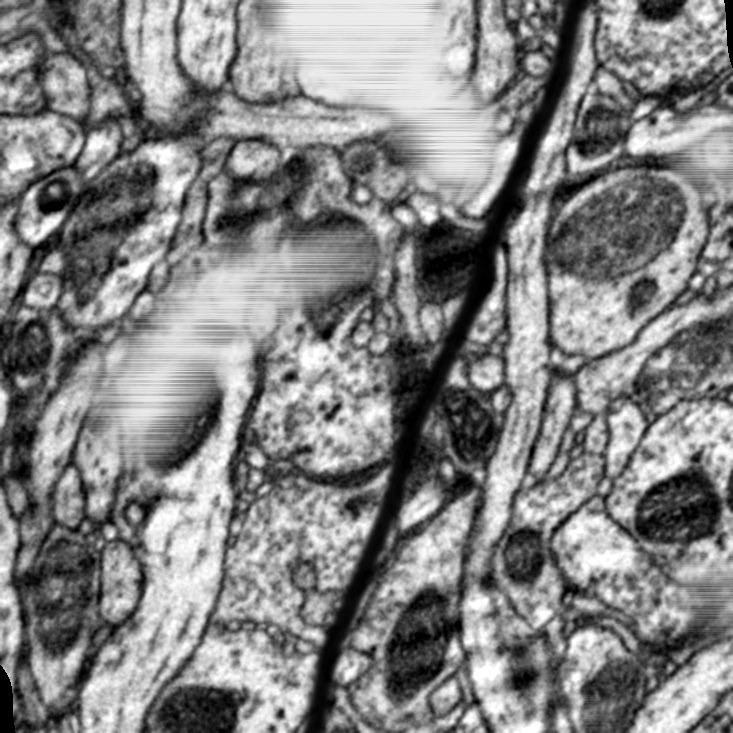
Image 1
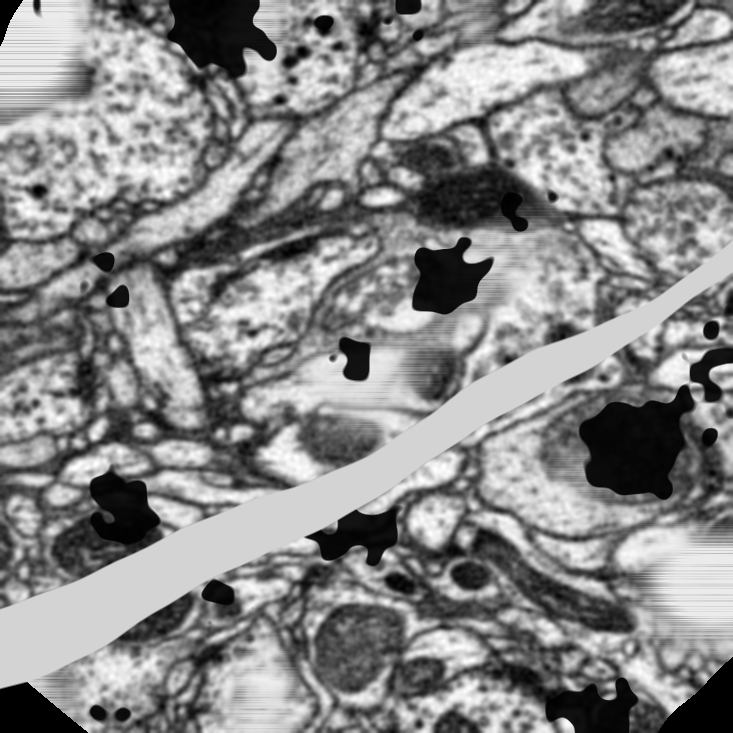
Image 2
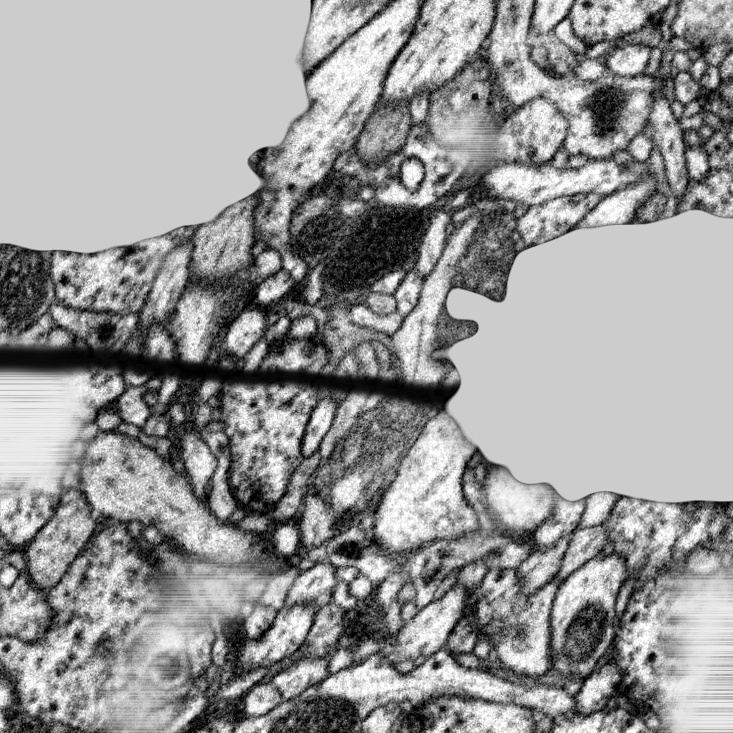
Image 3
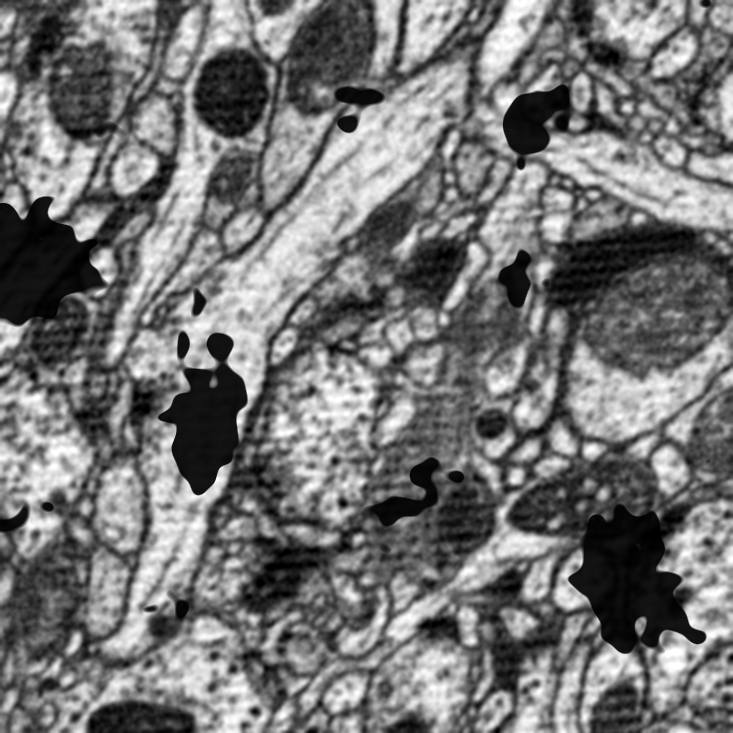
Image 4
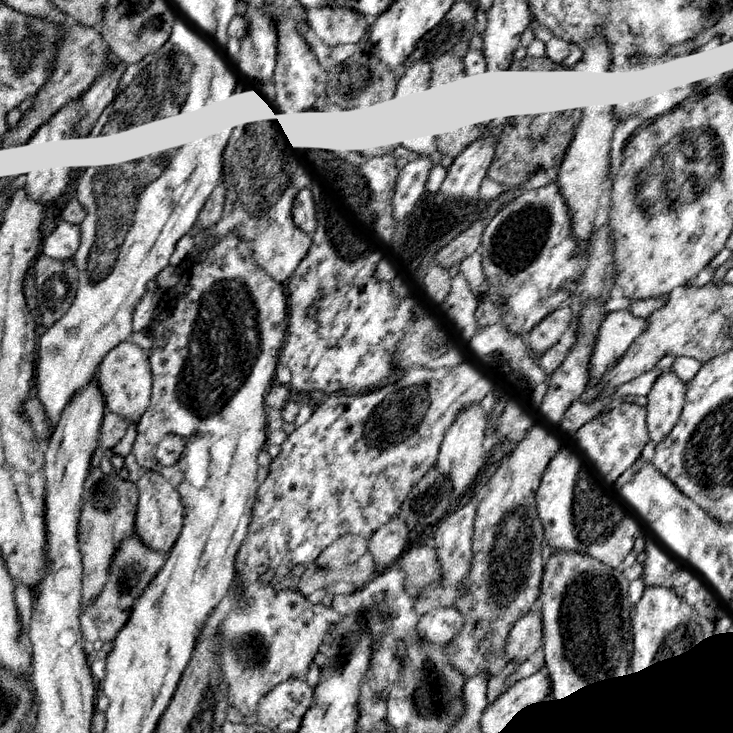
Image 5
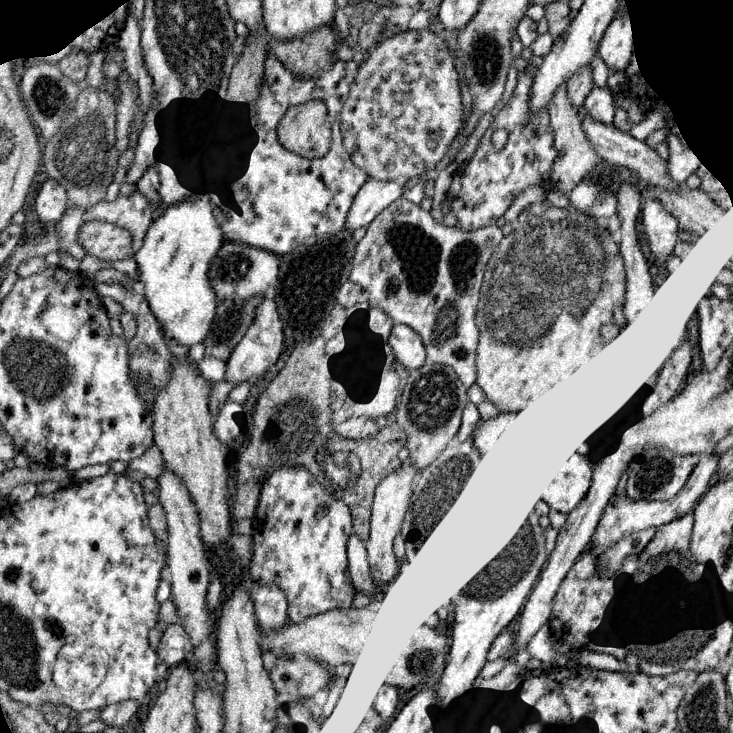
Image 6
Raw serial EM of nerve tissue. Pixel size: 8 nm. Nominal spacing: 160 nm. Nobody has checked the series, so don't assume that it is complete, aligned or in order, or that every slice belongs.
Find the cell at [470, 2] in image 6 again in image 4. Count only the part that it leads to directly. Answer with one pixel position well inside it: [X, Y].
[674, 57]

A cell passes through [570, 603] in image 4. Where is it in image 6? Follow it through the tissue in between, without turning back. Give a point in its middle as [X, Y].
[562, 479]

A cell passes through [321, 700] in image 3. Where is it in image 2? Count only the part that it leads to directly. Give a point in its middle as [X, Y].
[105, 549]

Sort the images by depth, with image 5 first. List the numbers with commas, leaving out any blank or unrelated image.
5, 1, 4, 3, 2, 6

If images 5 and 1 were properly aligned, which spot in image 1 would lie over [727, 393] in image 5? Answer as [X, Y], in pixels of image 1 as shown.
[684, 444]

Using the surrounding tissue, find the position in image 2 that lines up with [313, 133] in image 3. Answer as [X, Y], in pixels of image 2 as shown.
[515, 76]

